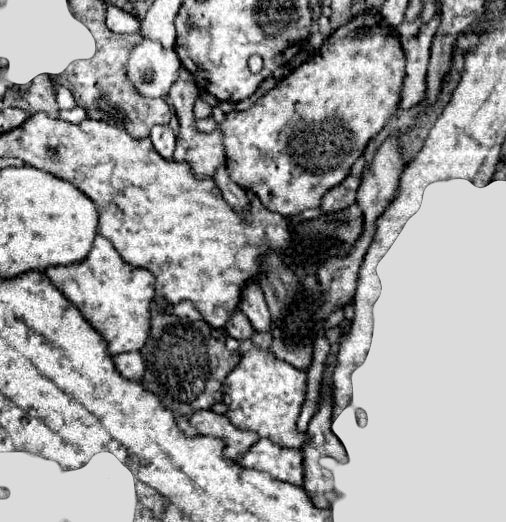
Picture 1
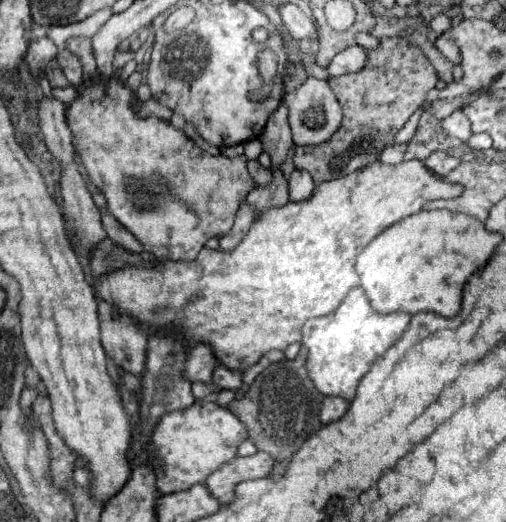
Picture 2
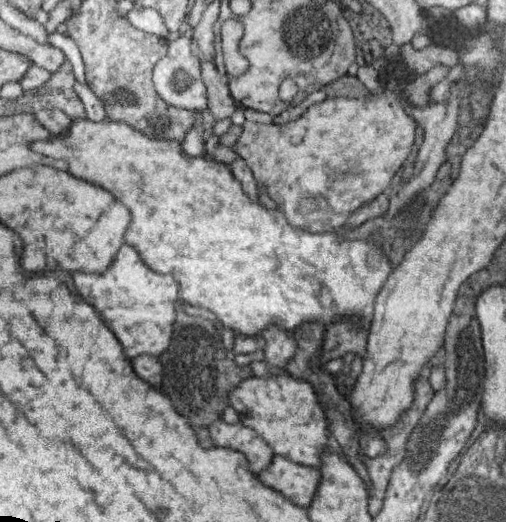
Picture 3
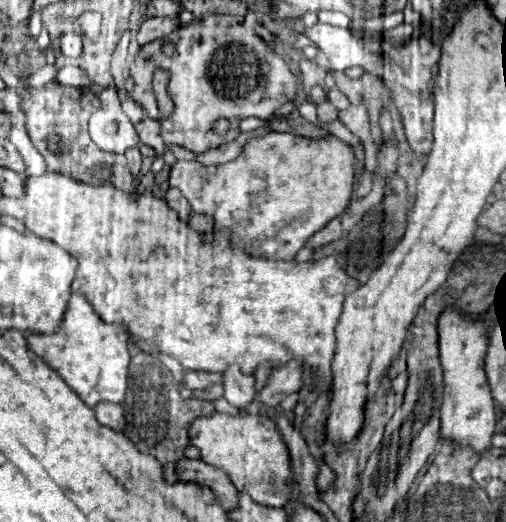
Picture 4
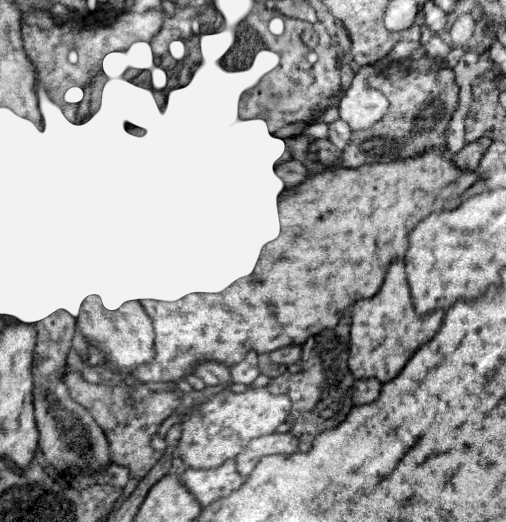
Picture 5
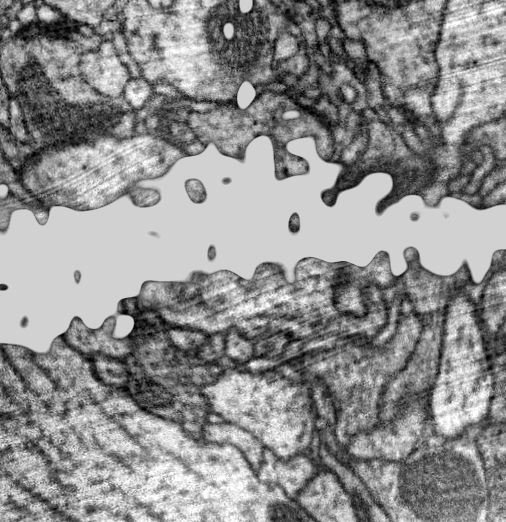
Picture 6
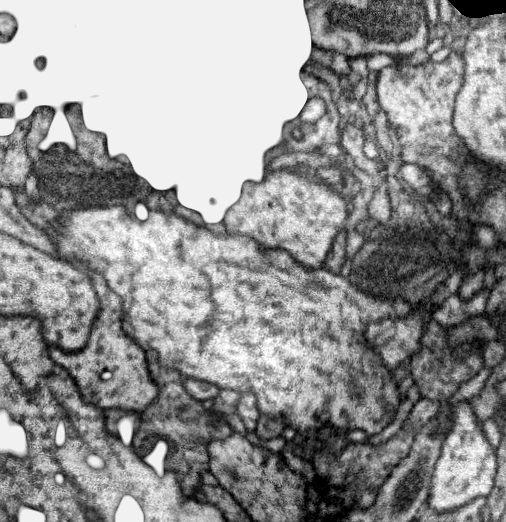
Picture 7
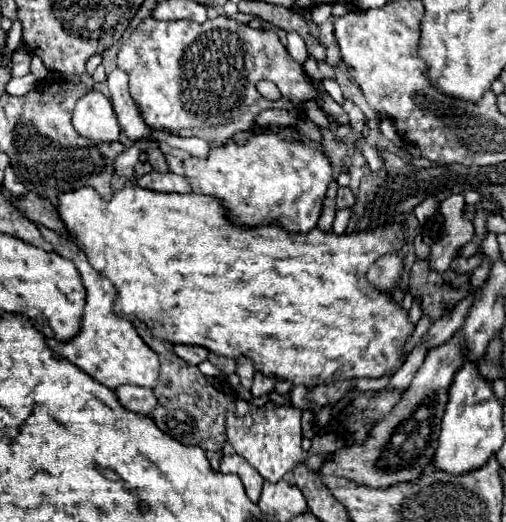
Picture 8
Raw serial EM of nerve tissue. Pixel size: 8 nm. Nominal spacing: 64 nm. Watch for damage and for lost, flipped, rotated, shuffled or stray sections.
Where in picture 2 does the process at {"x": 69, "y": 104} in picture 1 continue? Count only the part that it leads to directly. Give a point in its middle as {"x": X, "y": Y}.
{"x": 406, "y": 133}

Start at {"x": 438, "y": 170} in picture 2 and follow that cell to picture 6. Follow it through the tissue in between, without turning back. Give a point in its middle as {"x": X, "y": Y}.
{"x": 16, "y": 153}

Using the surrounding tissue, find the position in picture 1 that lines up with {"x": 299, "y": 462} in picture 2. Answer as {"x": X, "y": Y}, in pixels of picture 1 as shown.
{"x": 172, "y": 422}

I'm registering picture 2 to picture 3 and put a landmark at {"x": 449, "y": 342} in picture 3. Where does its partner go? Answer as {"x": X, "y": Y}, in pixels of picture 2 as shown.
{"x": 19, "y": 345}

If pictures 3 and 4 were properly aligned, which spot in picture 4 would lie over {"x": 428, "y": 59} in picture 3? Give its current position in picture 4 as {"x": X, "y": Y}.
{"x": 364, "y": 83}

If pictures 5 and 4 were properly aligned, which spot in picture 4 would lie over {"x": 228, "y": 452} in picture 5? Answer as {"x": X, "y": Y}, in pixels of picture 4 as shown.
{"x": 250, "y": 490}

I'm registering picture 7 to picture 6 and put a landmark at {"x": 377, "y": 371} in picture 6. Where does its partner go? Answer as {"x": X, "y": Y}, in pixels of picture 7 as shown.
{"x": 373, "y": 459}

